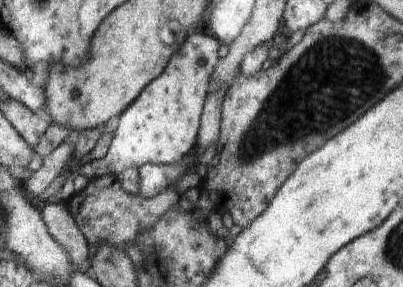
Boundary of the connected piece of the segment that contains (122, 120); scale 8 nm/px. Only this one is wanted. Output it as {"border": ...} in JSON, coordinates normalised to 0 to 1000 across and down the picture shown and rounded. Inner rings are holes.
{"border":[[[479,108],[467,118],[452,150],[447,174],[434,181],[417,213],[412,237],[362,296],[362,307],[337,338],[337,355],[325,362],[295,404],[293,446],[280,463],[278,495],[268,533],[256,554],[233,554],[221,571],[199,578],[189,589],[184,613],[169,613],[154,648],[159,690],[179,683],[189,666],[184,624],[189,610],[208,610],[221,624],[251,617],[268,603],[295,610],[318,582],[347,585],[355,571],[372,568],[385,575],[442,575],[452,551],[462,547],[489,509],[489,467],[509,341],[519,321],[524,258],[543,213],[541,171],[548,153],[531,125]]]}

